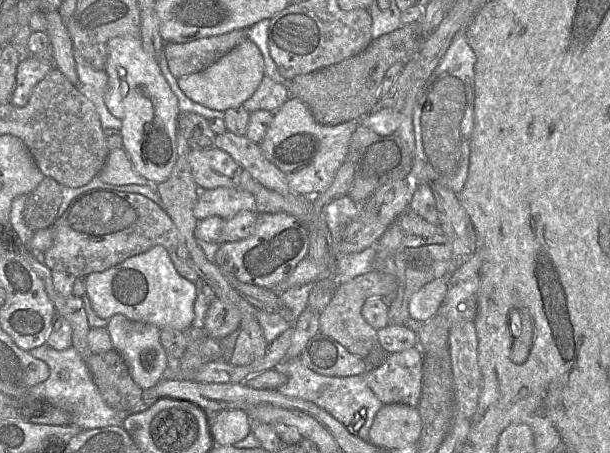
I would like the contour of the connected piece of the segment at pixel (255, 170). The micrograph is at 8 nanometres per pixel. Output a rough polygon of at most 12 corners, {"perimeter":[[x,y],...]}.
{"perimeter":[[227,130],[216,147],[263,186],[291,194],[285,174],[259,143]]}

